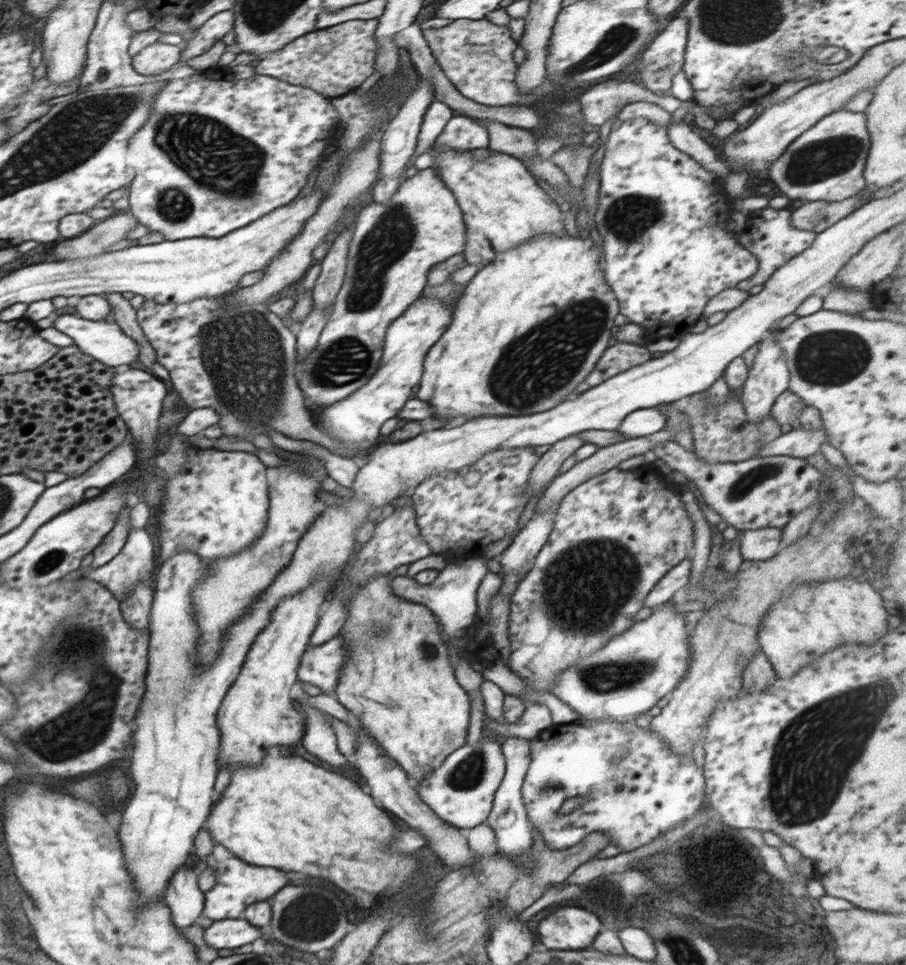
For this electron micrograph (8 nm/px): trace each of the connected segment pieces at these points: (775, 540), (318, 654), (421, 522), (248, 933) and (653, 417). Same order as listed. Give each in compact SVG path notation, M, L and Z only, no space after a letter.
M766 527L744 530L740 539L741 555L745 560L766 561L782 549L782 528Z
M339 635L320 646L308 647L300 659L297 680L310 682L326 694L334 694L346 657L349 657L347 647Z
M534 446L499 448L480 457L474 468L439 472L429 476L410 493L415 519L433 554L481 555L490 543L513 533L529 501L530 471L538 462Z
M224 919L214 921L205 929L204 940L212 948L248 948L260 938L260 928L244 919Z
M656 406L642 408L627 414L622 424L617 428L623 434L623 440L654 434L665 426L667 416Z

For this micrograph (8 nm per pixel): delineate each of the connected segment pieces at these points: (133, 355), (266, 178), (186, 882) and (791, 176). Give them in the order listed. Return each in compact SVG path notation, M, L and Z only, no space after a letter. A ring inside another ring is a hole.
M61 314L54 320L54 328L58 332L64 332L70 336L84 354L93 356L98 362L112 368L125 369L135 360L139 360L139 344L129 336L126 336L119 324L104 320L90 320L76 314Z
M204 72L184 78L184 80L168 80L155 96L155 104L151 117L137 130L129 140L127 146L128 158L135 168L134 180L129 188L130 212L137 218L139 224L146 226L148 232L160 232L166 240L182 240L182 238L222 238L228 232L239 230L248 226L254 220L270 214L279 206L284 206L294 200L302 188L306 186L306 180L310 178L312 170L317 167L319 158L322 159L324 148L328 146L325 140L334 134L340 118L338 111L332 106L331 99L325 95L312 92L311 88L292 85L273 76L256 74L250 79L235 79L231 76L221 77L217 80L209 80L204 77Z
M187 864L178 867L170 879L164 894L165 903L171 910L172 922L179 928L198 923L198 918L203 914L205 905L205 892L199 887L198 874L194 868Z
M837 110L829 115L816 130L808 129L795 138L786 150L768 166L769 178L790 200L800 198L800 186L822 182L830 176L846 172L864 152L869 152L871 138L864 112Z

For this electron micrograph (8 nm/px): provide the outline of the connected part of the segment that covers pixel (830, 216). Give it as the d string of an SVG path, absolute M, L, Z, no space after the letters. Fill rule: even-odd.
M854 195L850 198L844 198L842 201L836 201L829 207L817 200L816 202L804 203L791 212L791 221L793 226L799 230L814 231L816 234L820 234L826 228L834 226L843 217L852 214L866 203L866 200L870 200L870 198Z

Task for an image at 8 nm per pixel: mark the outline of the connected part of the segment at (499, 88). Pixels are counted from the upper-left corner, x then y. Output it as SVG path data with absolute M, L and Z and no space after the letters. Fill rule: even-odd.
M459 18L448 26L422 31L434 58L441 66L450 82L470 100L485 106L504 106L512 103L530 104L537 102L539 96L521 96L517 94L514 82L518 65L512 53L519 43L511 38L508 26L482 20Z

